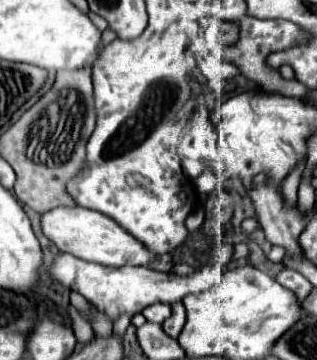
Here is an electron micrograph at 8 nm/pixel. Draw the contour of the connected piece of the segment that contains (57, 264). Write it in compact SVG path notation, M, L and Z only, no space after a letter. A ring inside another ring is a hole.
M66 252L56 254L48 272L64 288L80 292L90 304L94 304L98 308L98 312L106 314L112 322L118 320L122 314L130 314L130 316L140 314L146 306L150 306L154 302L174 304L174 302L182 300L186 294L202 292L220 280L220 270L216 266L210 266L210 264L198 268L190 276L178 276L174 272L162 274L162 272L156 272L156 270L144 268L144 266L108 268L108 266L100 266L94 262L84 262L84 260L72 256L72 254L66 254Z

